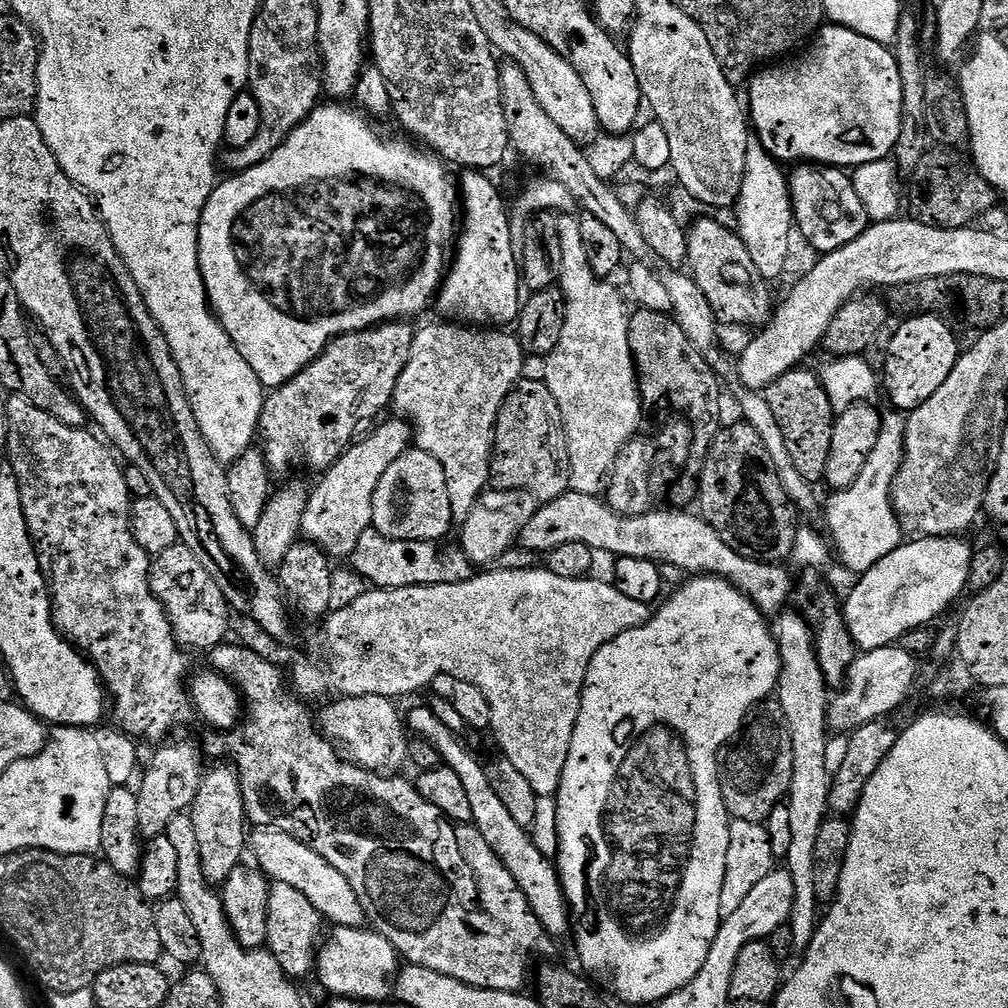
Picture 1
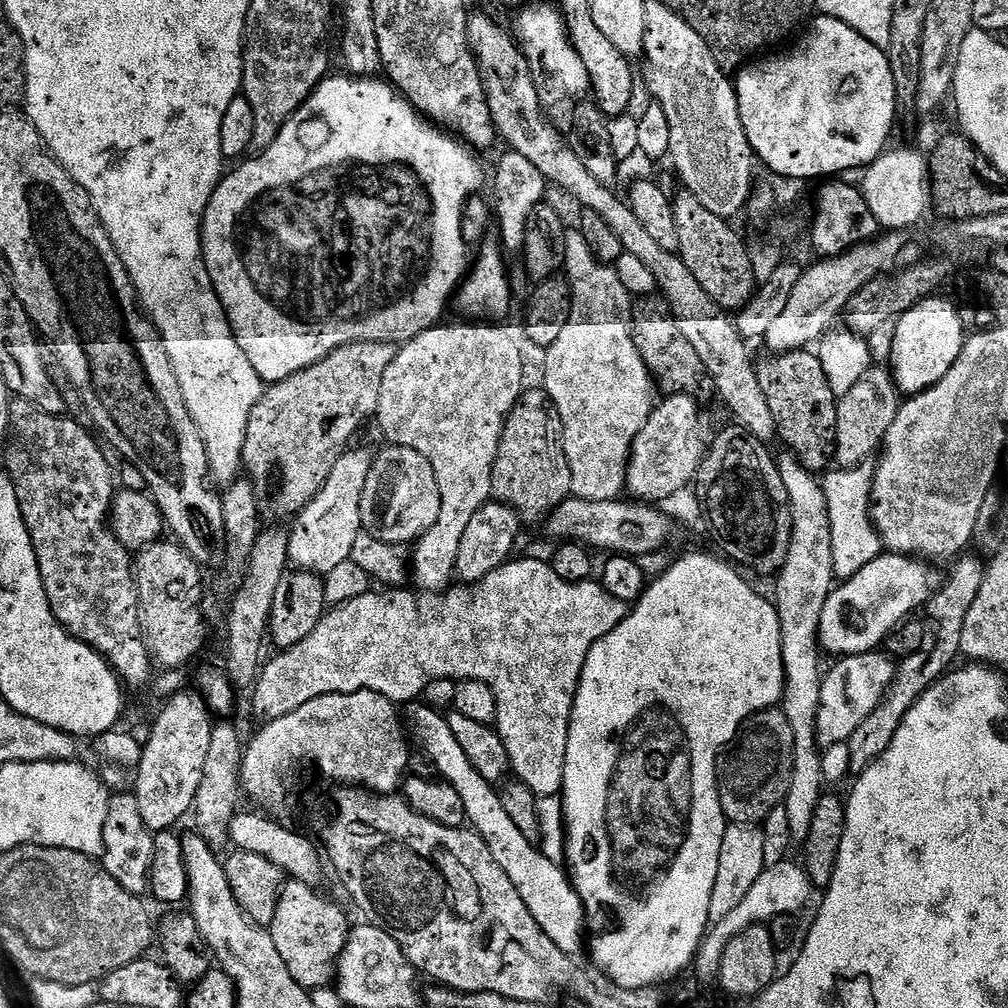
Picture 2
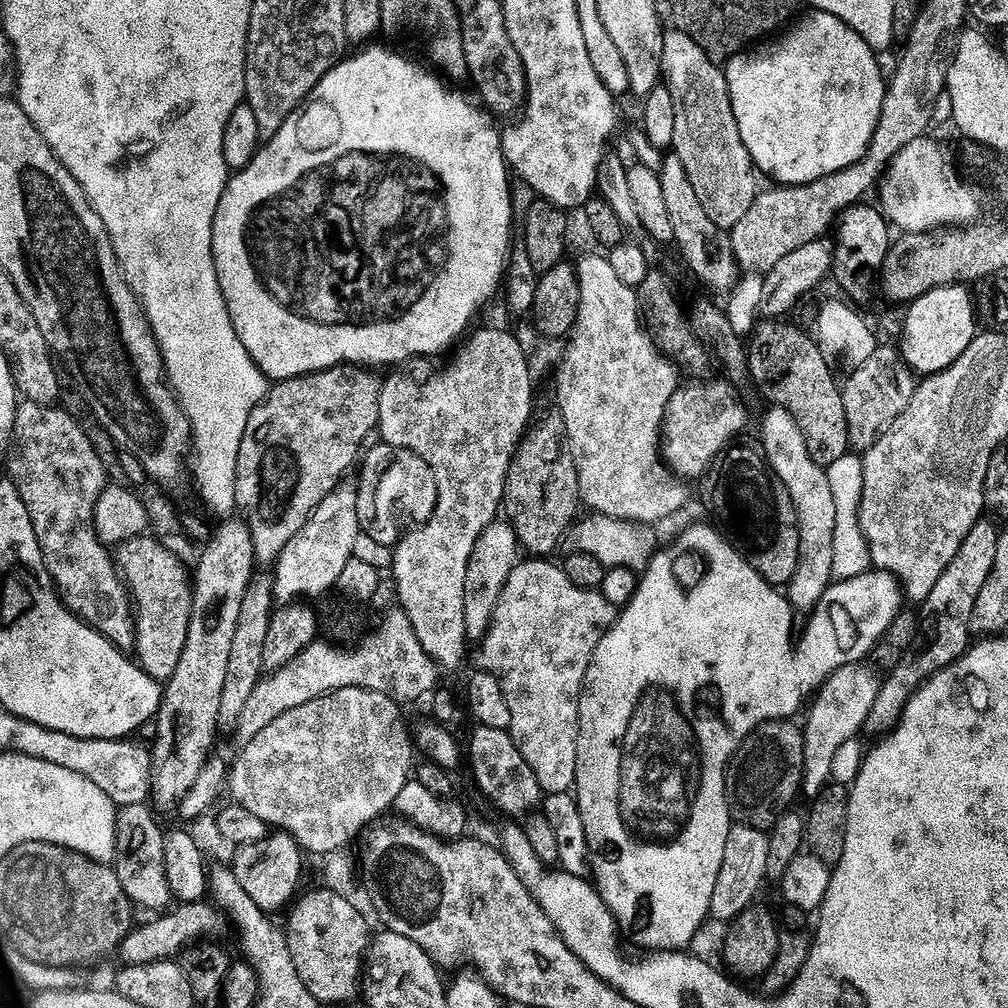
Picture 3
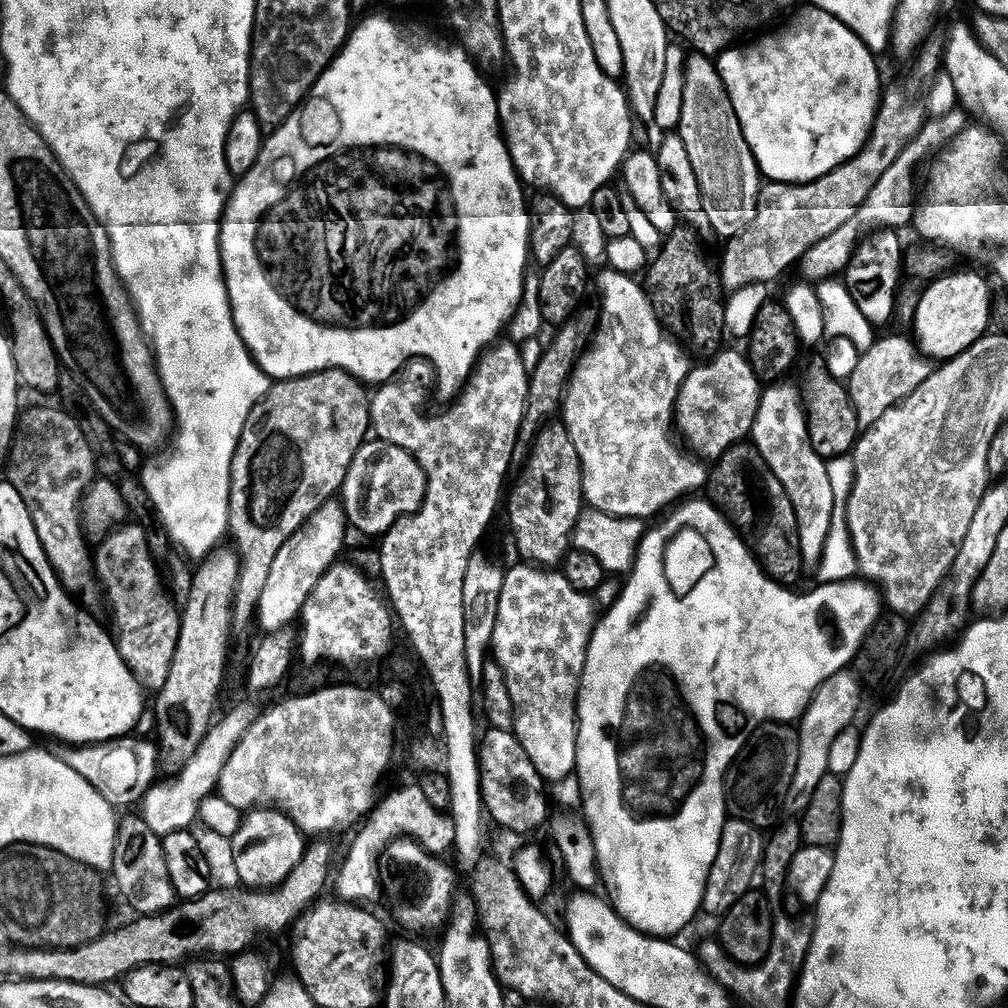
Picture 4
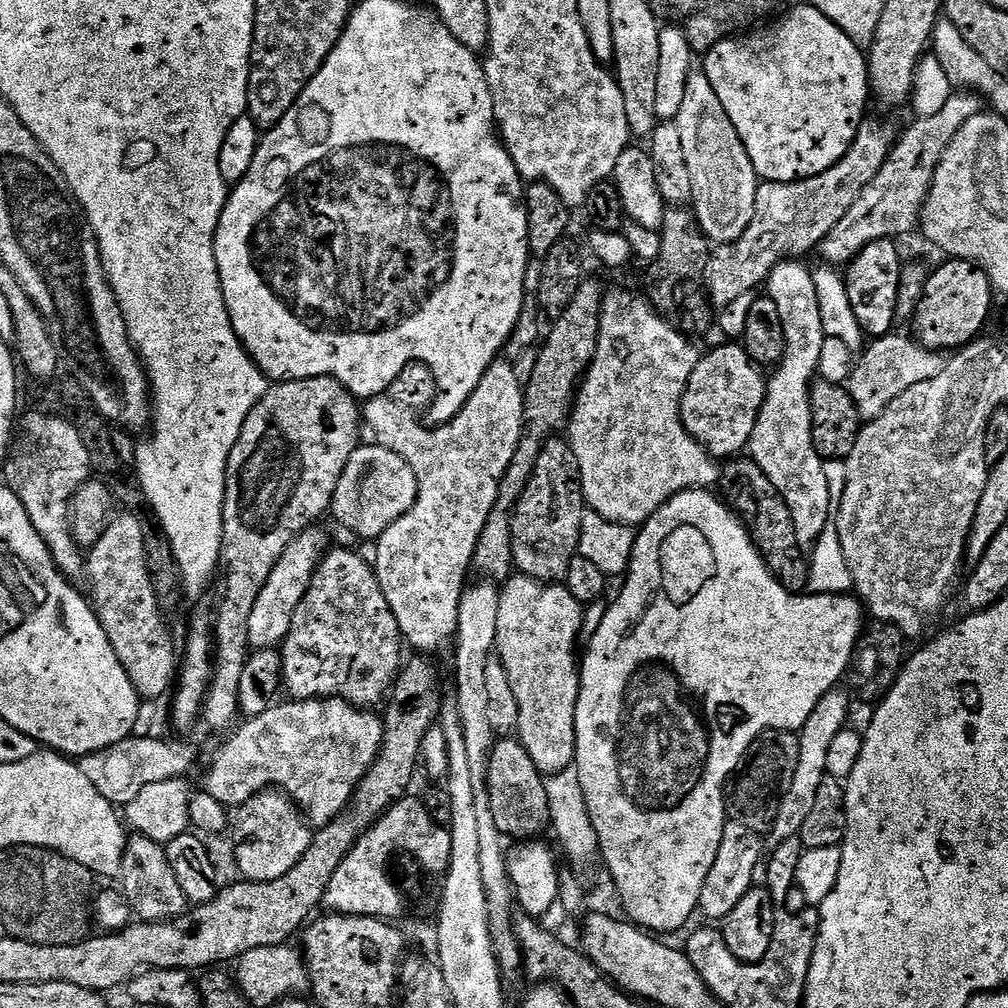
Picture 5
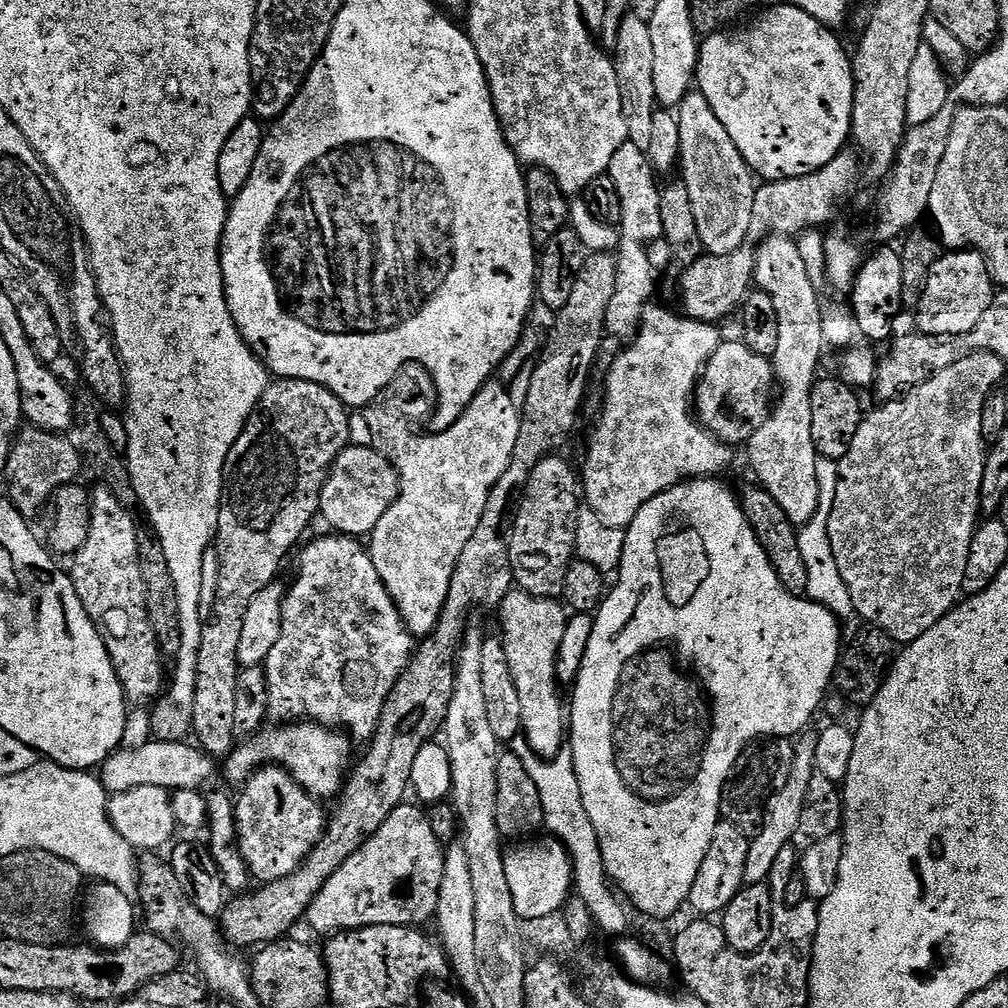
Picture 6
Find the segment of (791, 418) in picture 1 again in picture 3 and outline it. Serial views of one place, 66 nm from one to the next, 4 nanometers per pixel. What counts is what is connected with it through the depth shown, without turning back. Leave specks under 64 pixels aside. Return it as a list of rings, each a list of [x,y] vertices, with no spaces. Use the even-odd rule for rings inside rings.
[[[817,341],[812,348],[800,348],[800,351],[792,357],[792,364],[788,364],[788,376],[784,376],[784,384],[776,388],[776,392],[780,392],[780,400],[773,405],[786,409],[794,417],[811,445],[820,444],[820,448],[813,449],[812,457],[818,465],[827,468],[850,450],[843,391],[830,370],[829,357],[822,352]]]

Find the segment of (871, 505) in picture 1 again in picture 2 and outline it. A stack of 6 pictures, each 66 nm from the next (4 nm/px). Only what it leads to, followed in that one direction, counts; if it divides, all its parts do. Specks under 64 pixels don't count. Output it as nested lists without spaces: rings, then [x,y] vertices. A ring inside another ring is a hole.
[[[861,466],[847,470],[829,471],[823,477],[824,493],[828,499],[830,530],[834,546],[834,570],[841,581],[849,580],[854,574],[873,564],[881,555],[882,541],[872,520],[870,505],[872,502],[872,480],[874,472],[871,467]]]

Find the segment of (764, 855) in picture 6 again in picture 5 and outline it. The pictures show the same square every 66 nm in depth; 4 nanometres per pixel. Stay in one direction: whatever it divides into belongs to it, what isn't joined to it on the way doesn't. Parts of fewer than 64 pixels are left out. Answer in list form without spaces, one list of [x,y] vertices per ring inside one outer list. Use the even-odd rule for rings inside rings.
[[[835,688],[825,693],[819,700],[818,706],[811,712],[810,718],[799,729],[798,770],[794,770],[794,782],[790,782],[790,790],[786,790],[786,794],[780,799],[776,820],[770,829],[773,845],[778,845],[791,836],[799,836],[802,822],[806,822],[806,817],[810,814],[811,807],[814,806],[818,786],[826,775],[830,744],[845,729],[844,724],[848,716],[848,698],[840,691],[841,689]]]

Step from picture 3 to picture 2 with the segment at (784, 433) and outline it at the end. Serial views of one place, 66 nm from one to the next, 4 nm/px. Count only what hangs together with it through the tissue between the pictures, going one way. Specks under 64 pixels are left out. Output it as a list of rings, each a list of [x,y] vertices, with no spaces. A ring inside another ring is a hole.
[[[789,450],[782,452],[778,456],[778,467],[786,486],[788,505],[792,508],[792,545],[783,568],[778,572],[780,581],[776,584],[774,603],[776,612],[780,615],[784,658],[785,689],[782,711],[790,722],[790,730],[794,730],[794,774],[782,807],[789,815],[791,839],[804,842],[810,834],[810,822],[814,822],[814,810],[826,788],[822,749],[816,741],[816,719],[822,681],[820,619],[824,613],[824,604],[832,595],[837,574],[834,570],[834,546],[824,485],[800,464],[795,453]]]

